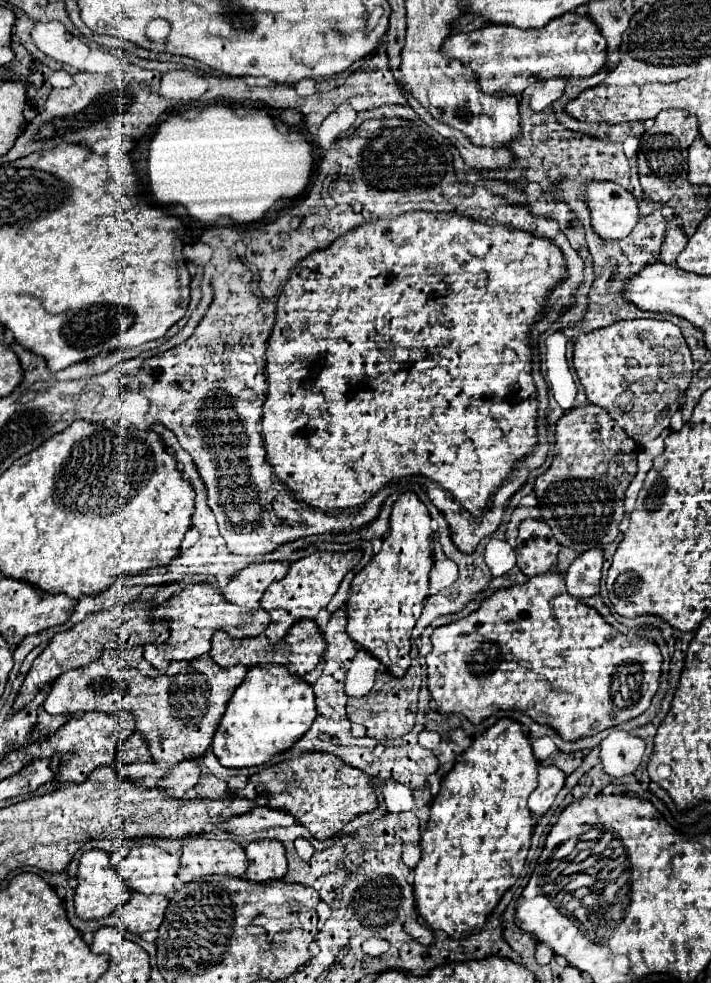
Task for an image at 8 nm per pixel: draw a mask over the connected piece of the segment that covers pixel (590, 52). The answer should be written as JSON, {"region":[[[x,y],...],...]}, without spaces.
{"region":[[[571,11],[541,29],[489,25],[481,31],[451,35],[443,45],[443,55],[459,59],[465,67],[475,69],[483,93],[517,95],[535,81],[555,77],[591,77],[599,73],[607,63],[607,43],[593,19]]]}

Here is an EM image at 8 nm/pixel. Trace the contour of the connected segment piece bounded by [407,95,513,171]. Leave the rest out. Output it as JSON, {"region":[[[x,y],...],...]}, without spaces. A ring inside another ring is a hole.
{"region":[[[407,95],[407,101],[409,105],[413,107],[413,111],[431,127],[435,129],[437,133],[441,133],[443,137],[451,139],[453,145],[459,149],[463,161],[481,171],[481,169],[497,169],[497,167],[507,167],[513,163],[513,155],[509,153],[507,147],[497,147],[497,149],[491,149],[491,147],[477,147],[475,143],[471,143],[469,137],[465,137],[461,131],[455,131],[451,129],[449,125],[443,125],[441,121],[437,121],[433,115],[429,115],[421,105],[419,101],[415,101],[411,95]]]}

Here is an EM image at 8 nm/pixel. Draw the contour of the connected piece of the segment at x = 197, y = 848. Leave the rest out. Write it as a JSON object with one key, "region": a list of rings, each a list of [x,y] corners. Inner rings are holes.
{"region":[[[193,839],[183,847],[179,883],[191,883],[205,875],[229,875],[243,877],[247,869],[247,857],[241,845],[235,841],[209,841]]]}

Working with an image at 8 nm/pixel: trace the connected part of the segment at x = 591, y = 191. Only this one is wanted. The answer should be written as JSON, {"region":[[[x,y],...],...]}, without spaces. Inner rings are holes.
{"region":[[[587,183],[591,223],[603,239],[625,239],[639,221],[637,199],[617,183]]]}

